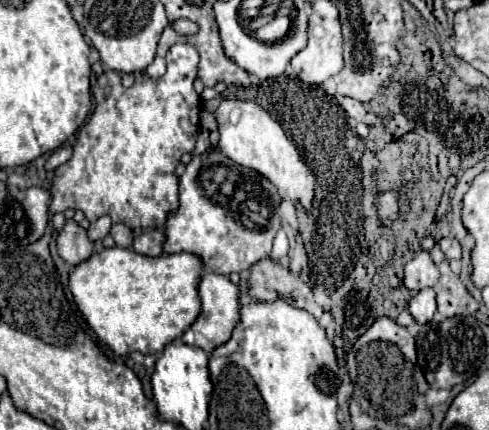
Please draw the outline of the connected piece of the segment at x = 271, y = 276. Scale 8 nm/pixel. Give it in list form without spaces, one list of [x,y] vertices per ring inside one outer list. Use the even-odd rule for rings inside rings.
[[[264,258],[252,264],[248,284],[250,284],[250,296],[258,300],[284,298],[292,306],[308,310],[314,318],[320,318],[322,314],[322,308],[316,306],[314,302],[310,284],[300,274],[294,274],[288,266],[284,266],[278,260]]]

